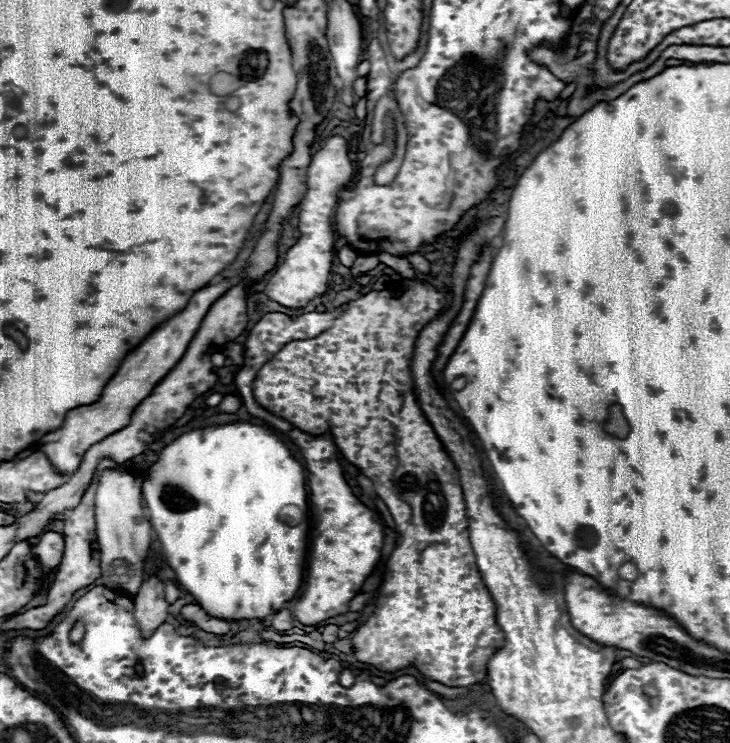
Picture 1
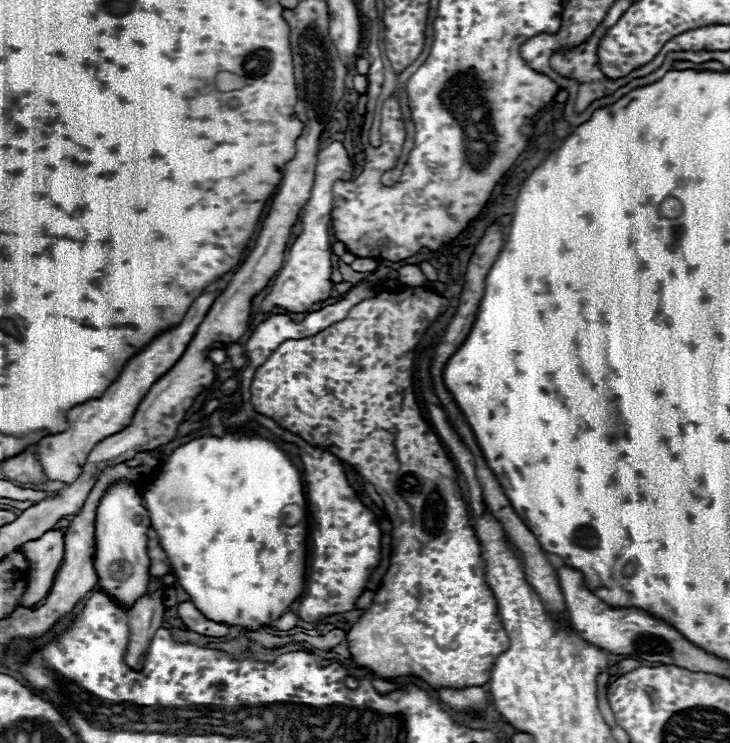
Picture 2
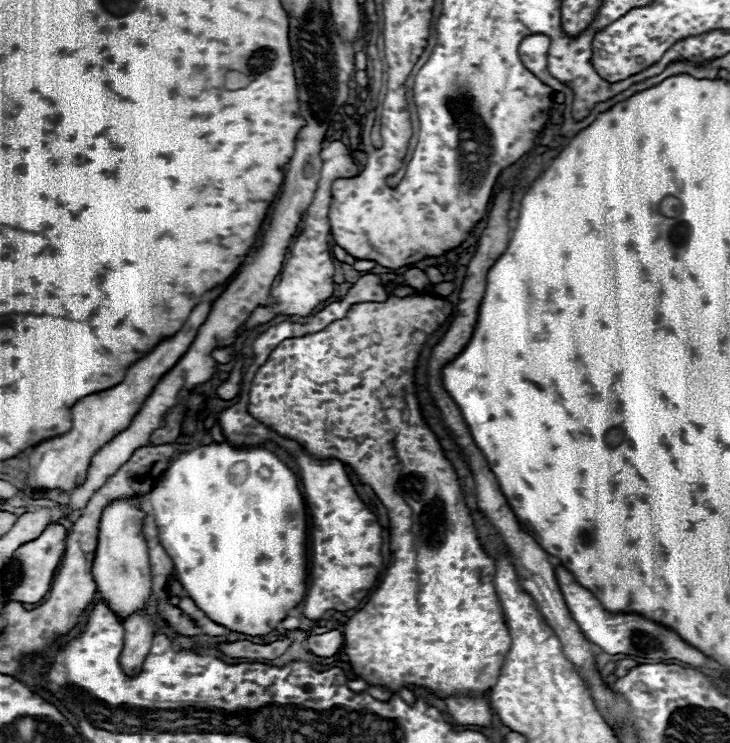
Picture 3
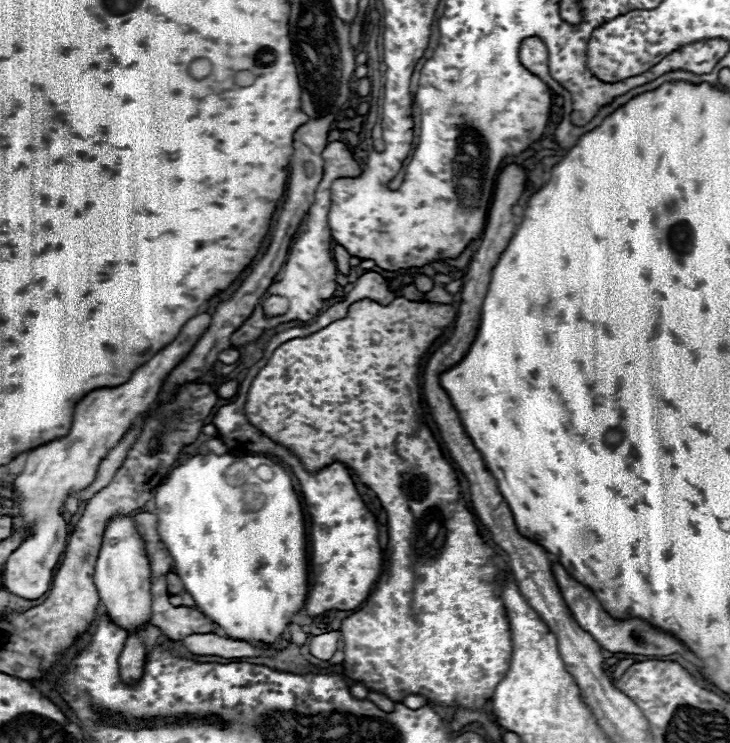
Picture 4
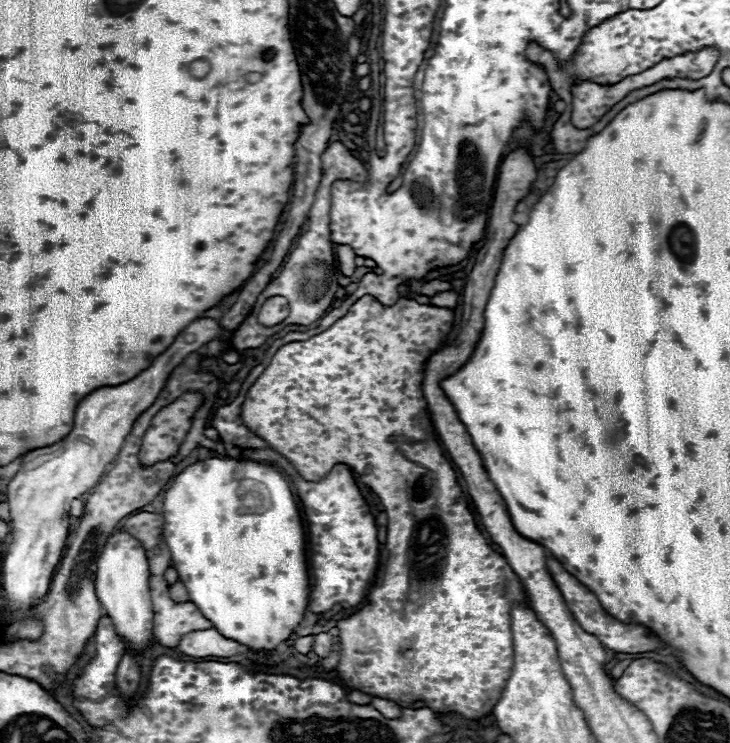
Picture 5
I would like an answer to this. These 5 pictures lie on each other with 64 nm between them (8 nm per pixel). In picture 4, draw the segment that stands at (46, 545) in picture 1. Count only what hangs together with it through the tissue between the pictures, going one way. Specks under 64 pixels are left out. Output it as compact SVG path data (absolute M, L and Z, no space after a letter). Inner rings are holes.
M208 312L192 316L184 324L180 336L168 346L164 346L158 354L154 354L146 364L136 368L128 382L116 388L100 388L86 394L74 408L74 422L66 436L32 448L28 452L26 466L14 482L14 490L18 494L18 506L22 508L22 516L26 522L32 524L34 532L6 560L2 580L10 594L20 596L24 600L36 600L48 592L54 568L64 554L68 538L68 528L62 518L64 500L84 490L94 480L100 460L110 448L120 442L122 434L130 430L136 418L140 418L150 408L166 376L182 362L182 358L190 352L190 348L198 342L198 338L208 326Z

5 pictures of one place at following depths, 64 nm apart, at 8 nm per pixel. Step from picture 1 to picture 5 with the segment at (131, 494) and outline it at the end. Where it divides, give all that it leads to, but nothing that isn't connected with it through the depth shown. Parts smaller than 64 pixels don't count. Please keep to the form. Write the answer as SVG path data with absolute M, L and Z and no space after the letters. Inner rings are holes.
M118 528L108 536L108 542L98 558L96 564L96 596L106 612L110 616L116 632L124 638L126 646L132 646L136 650L144 650L146 644L152 640L152 602L150 602L150 568L148 558L144 554L144 548L132 534Z

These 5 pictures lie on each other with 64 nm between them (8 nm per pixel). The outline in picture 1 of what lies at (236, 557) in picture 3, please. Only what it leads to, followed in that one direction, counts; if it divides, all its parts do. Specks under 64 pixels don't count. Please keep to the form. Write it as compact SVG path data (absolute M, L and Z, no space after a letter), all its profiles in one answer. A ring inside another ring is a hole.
M228 422L228 424L212 424L204 428L194 428L184 432L174 442L166 444L158 456L158 460L146 470L142 496L150 510L150 524L162 544L166 560L174 570L178 582L198 600L198 604L216 618L234 618L234 620L252 620L252 618L266 618L276 614L284 602L292 600L302 584L302 568L304 568L304 550L306 550L306 530L308 524L300 522L298 526L288 526L280 520L280 510L284 506L298 506L306 512L306 480L302 464L290 454L286 444L266 426L256 426L250 422Z

